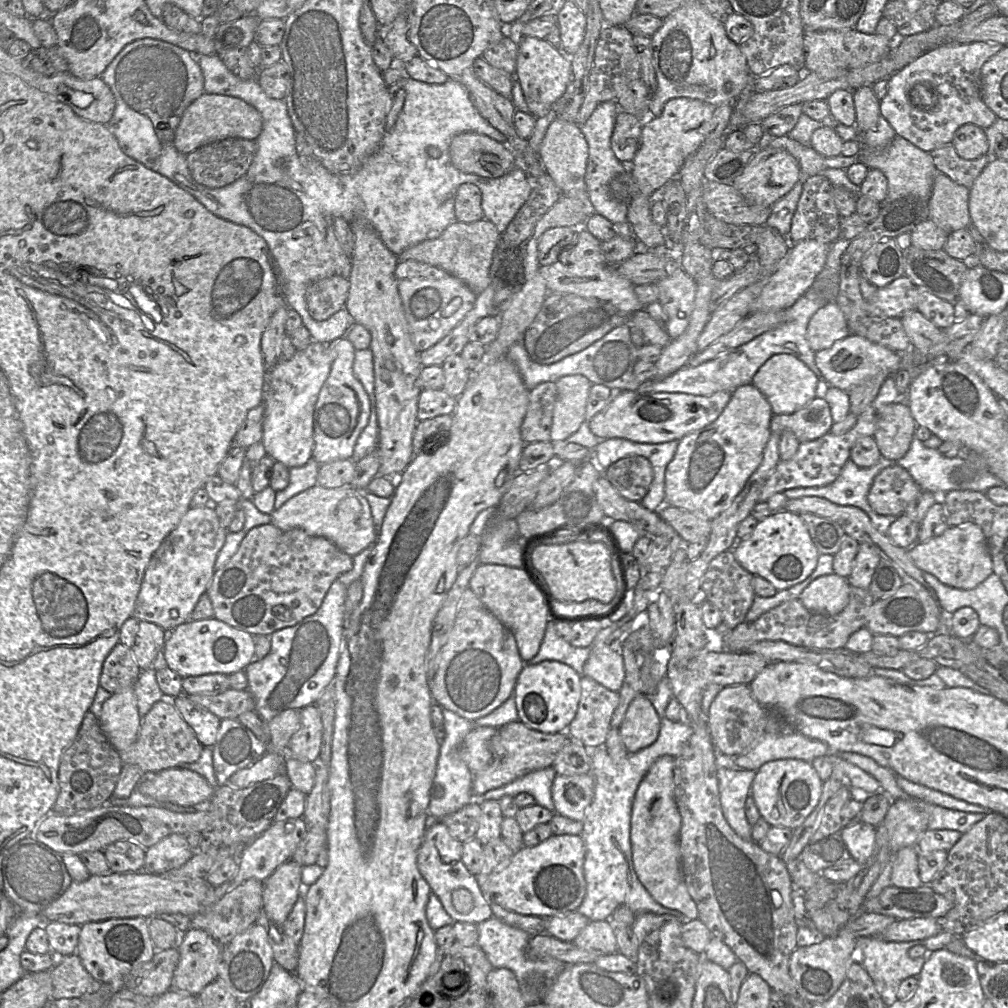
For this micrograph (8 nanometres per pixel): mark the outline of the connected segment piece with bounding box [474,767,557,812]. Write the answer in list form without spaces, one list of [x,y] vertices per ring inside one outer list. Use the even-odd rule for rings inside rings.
[[[553,767],[535,770],[503,787],[490,790],[480,797],[475,797],[474,800],[479,801],[479,803],[486,800],[499,801],[504,796],[516,797],[518,794],[526,792],[535,798],[536,804],[554,812],[552,785],[556,775]]]

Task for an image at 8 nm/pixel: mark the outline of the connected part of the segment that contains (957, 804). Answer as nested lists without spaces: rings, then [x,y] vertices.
[[[895,775],[898,786],[911,798],[935,804],[944,808],[970,813],[988,813],[988,809],[976,804],[954,798],[941,791],[911,782],[906,778]]]

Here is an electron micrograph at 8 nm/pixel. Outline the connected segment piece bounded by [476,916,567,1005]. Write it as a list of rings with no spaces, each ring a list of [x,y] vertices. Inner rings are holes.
[[[494,916],[480,922],[477,927],[479,936],[476,945],[485,952],[494,968],[507,968],[515,974],[527,1005],[529,1005],[529,987],[526,985],[526,976],[528,974],[542,974],[550,983],[551,988],[558,975],[567,966],[563,961],[552,958],[534,959],[529,957],[527,955],[527,946],[531,936],[521,929],[509,926]]]

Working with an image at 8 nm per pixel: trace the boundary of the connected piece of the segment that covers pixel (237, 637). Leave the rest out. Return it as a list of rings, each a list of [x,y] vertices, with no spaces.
[[[216,618],[188,620],[171,630],[163,646],[167,667],[182,678],[244,671],[255,657],[255,637]]]

